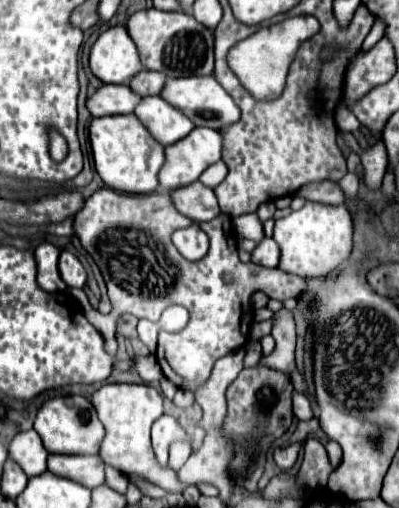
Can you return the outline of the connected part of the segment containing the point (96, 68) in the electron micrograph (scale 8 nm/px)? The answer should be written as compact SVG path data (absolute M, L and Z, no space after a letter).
M111 26L99 34L89 54L91 72L107 84L129 84L143 70L137 46L125 26Z

